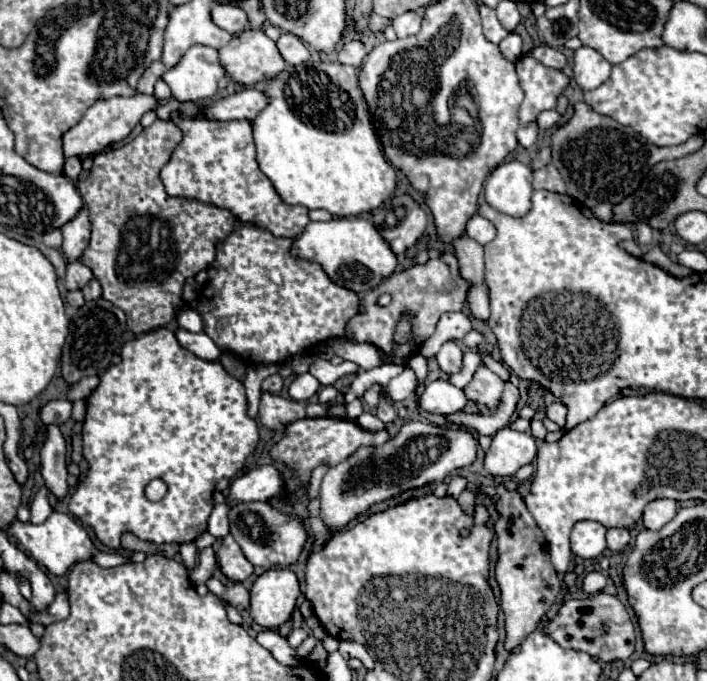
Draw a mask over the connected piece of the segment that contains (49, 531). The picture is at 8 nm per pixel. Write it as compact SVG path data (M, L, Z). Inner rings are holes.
M53 511L51 517L43 523L43 525L31 525L31 523L19 523L13 521L11 525L11 533L23 543L27 555L31 555L37 563L41 563L51 575L65 575L69 571L69 567L73 567L75 563L81 561L89 561L95 555L95 545L91 543L89 533L69 515L65 513L57 513Z

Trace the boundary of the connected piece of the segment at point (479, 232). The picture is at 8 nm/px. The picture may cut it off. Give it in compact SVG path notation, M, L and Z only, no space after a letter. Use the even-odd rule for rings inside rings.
M473 215L465 227L467 237L475 239L481 245L487 245L493 237L495 237L495 227L493 223L489 223L487 219L483 219L481 215Z

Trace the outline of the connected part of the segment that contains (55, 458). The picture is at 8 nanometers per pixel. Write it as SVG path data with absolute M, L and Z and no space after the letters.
M57 425L47 427L47 441L41 447L41 475L45 479L45 487L63 501L69 493L67 485L67 459L65 459L65 439Z

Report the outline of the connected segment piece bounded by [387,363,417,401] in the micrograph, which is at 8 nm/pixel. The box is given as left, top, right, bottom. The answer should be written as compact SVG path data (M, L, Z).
M405 363L403 365L403 373L389 381L389 385L387 385L389 387L389 395L393 397L393 401L403 401L415 391L415 383L417 383L415 371Z

